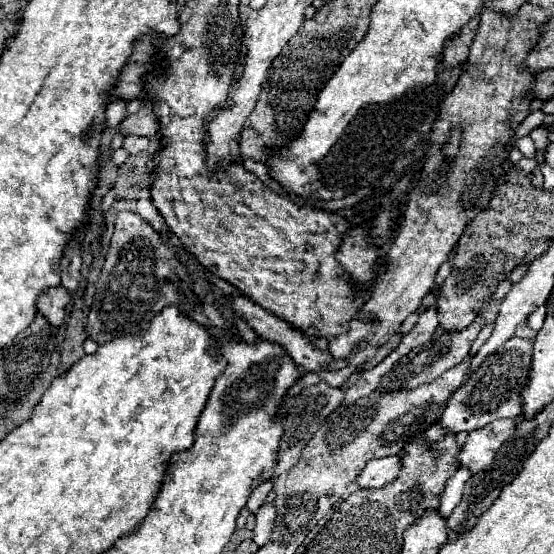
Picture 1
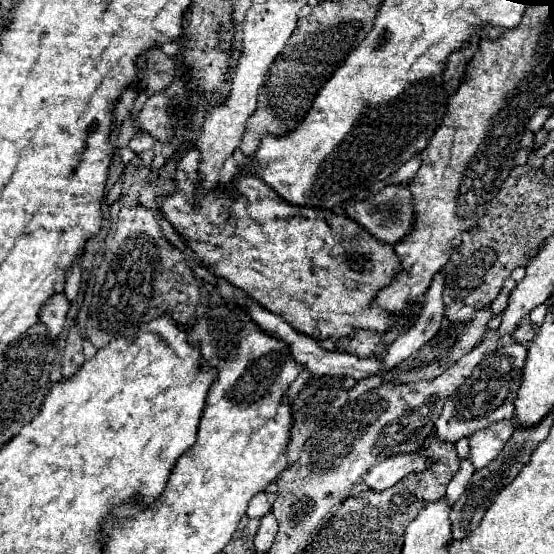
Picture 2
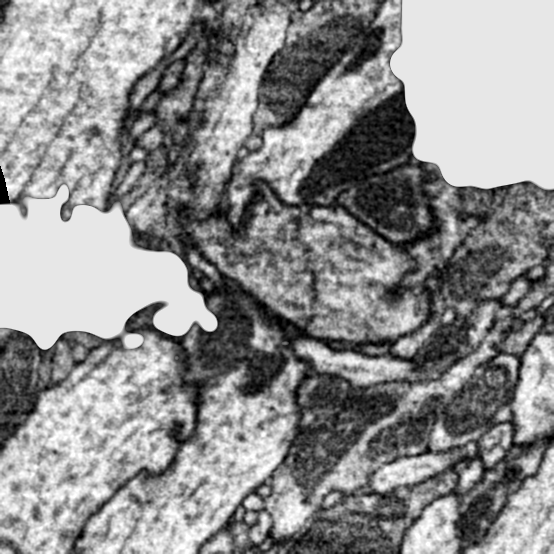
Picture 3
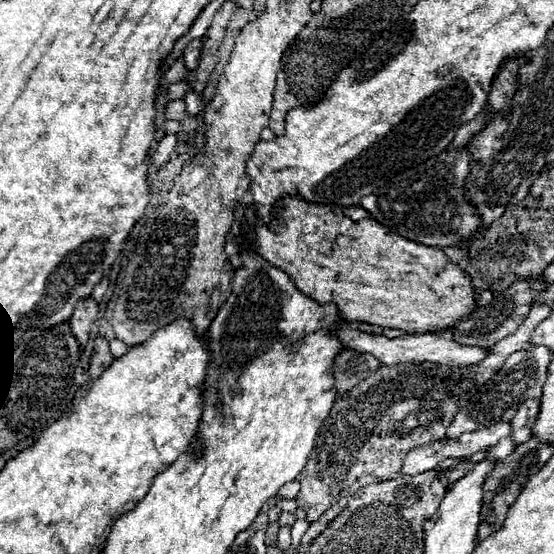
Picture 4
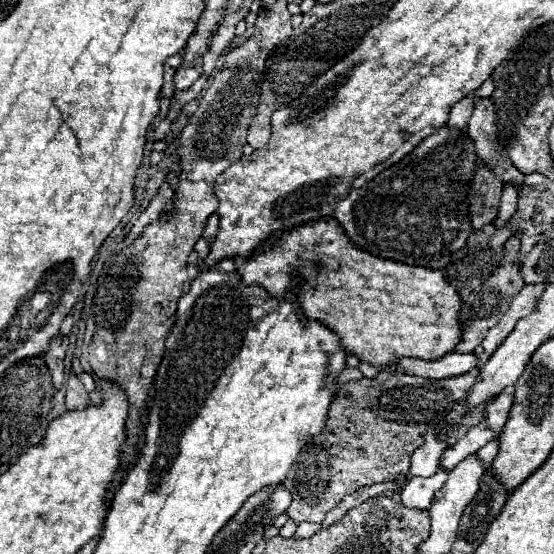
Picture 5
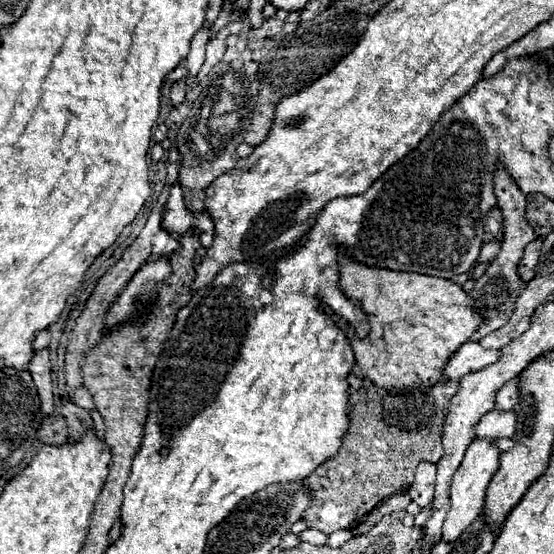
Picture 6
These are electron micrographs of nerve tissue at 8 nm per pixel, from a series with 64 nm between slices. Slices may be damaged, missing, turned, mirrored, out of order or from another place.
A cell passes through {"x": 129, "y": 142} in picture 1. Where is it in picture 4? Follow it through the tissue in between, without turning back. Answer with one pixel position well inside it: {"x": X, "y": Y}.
{"x": 176, "y": 111}

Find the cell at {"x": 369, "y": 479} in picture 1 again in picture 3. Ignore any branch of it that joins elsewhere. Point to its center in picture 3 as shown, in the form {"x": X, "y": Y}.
{"x": 413, "y": 470}

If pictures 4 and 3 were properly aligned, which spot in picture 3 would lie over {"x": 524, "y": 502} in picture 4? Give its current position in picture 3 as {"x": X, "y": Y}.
{"x": 507, "y": 521}

